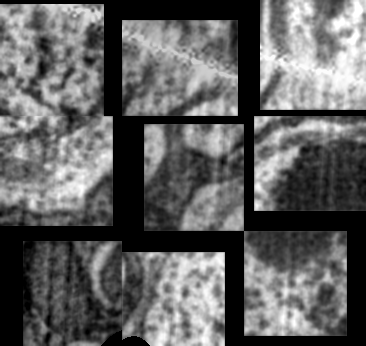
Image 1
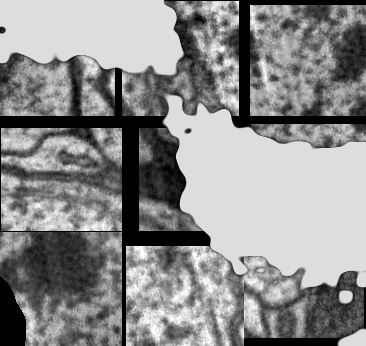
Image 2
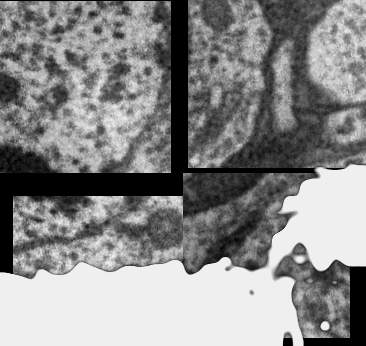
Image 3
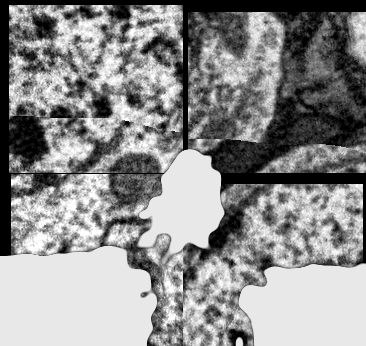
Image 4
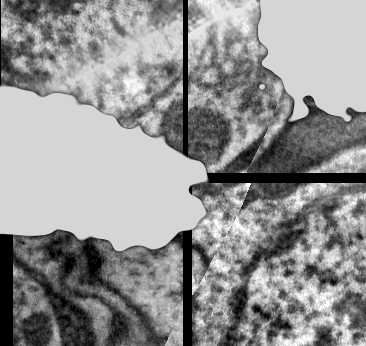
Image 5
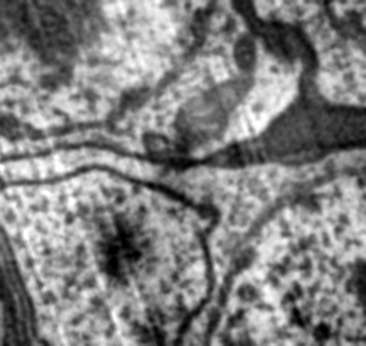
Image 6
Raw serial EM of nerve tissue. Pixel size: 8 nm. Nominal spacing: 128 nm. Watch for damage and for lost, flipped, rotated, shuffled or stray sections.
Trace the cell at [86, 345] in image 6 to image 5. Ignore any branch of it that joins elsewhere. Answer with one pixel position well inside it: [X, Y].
[168, 282]

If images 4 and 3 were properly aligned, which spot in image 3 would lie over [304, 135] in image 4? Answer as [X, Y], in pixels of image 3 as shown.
[295, 136]

